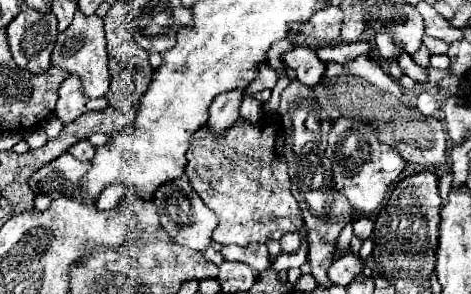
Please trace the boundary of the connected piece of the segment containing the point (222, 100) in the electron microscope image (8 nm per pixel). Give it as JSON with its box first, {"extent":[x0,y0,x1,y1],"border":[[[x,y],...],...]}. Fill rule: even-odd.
{"extent":[209,89,243,133],"border":[[[233,89],[227,93],[221,93],[213,101],[213,115],[209,117],[209,129],[211,133],[225,133],[237,119],[239,119],[239,105],[243,101],[243,89]]]}

